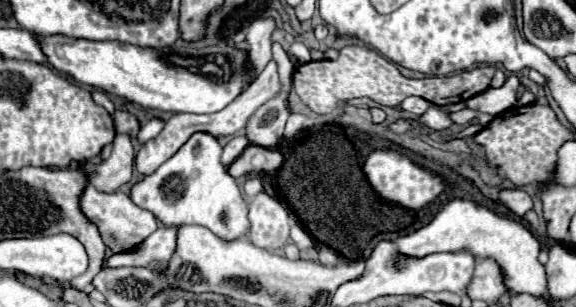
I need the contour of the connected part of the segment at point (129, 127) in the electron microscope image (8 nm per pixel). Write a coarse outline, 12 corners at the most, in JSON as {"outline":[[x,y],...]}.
{"outline":[[117,110],[113,122],[119,134],[135,138],[141,128],[137,116]]}

